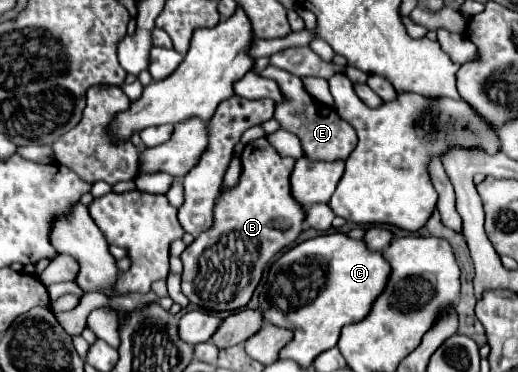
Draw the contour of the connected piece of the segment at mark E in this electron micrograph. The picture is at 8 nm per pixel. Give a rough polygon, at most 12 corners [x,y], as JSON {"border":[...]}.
{"border":[[268,65],[286,101],[274,119],[300,137],[306,157],[346,159],[354,127],[310,97],[300,77]]}

